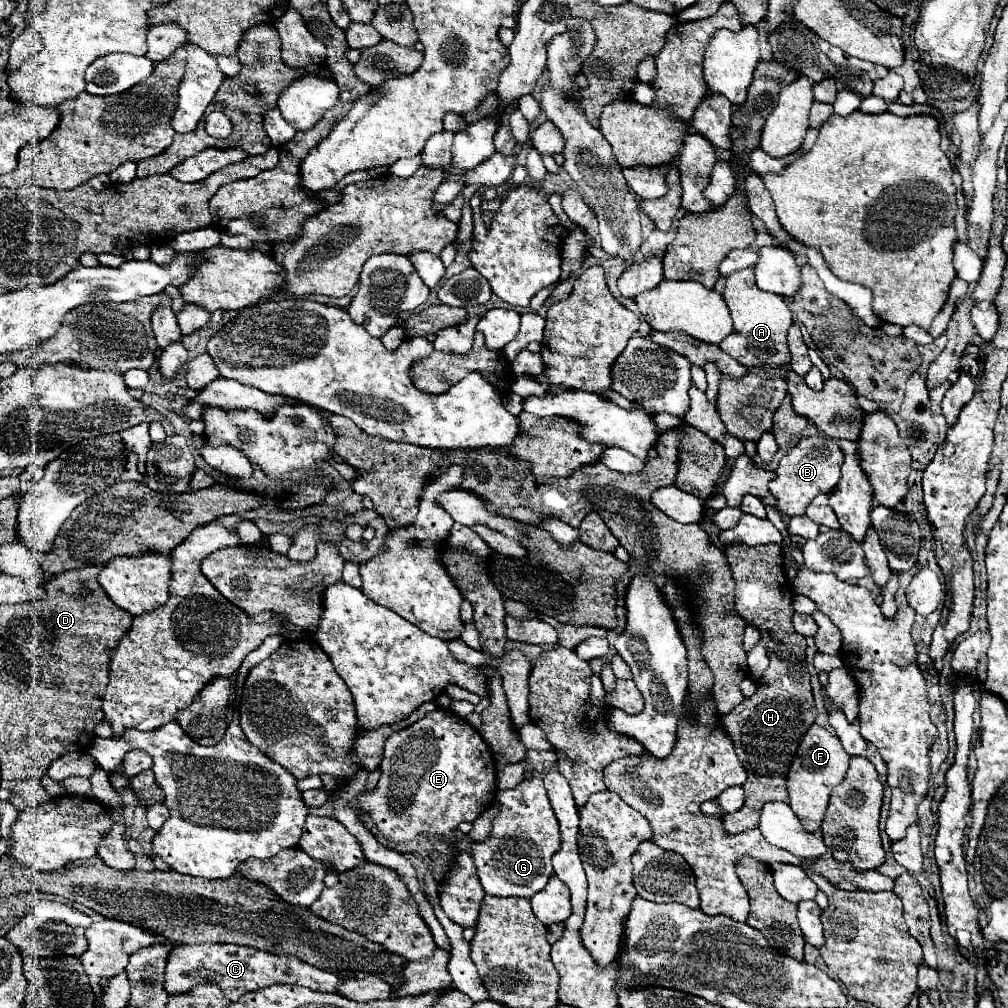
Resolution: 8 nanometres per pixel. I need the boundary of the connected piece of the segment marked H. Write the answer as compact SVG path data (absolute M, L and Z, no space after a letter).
M732 544L726 548L726 558L732 570L732 578L736 580L736 612L746 620L746 624L752 624L760 630L762 642L768 648L770 656L770 666L764 672L764 676L758 680L758 690L752 698L746 698L734 712L722 716L722 724L726 732L730 734L736 754L742 762L742 766L748 772L748 780L744 782L744 806L734 812L734 814L724 814L722 822L728 834L738 834L750 828L758 826L758 816L760 810L766 802L770 800L782 800L788 802L788 792L786 792L786 774L790 770L794 752L800 744L800 738L806 734L806 730L814 724L816 720L816 704L812 698L812 688L810 688L810 674L806 668L804 660L804 650L806 650L806 638L792 628L792 594L788 588L788 578L784 574L784 564L782 564L782 548L778 544L766 544L766 546L746 546L746 544Z

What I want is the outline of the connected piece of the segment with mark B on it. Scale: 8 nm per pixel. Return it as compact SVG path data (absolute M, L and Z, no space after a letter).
M806 436L792 446L784 458L778 464L778 476L770 482L770 492L778 496L778 504L782 504L782 510L788 516L798 516L806 512L806 506L810 500L818 494L828 494L832 492L834 484L838 482L840 476L840 464L844 460L844 454L834 438L826 436Z

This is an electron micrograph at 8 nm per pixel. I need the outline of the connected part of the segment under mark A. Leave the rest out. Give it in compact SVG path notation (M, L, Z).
M744 268L726 276L724 300L730 308L730 316L734 320L734 328L730 336L726 336L720 346L732 358L736 358L744 366L780 366L790 362L790 350L786 344L786 332L792 324L792 314L782 296L764 292L756 286L754 270Z

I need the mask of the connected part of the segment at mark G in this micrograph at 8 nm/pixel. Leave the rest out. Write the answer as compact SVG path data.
M534 774L524 778L512 790L496 794L500 812L492 822L492 830L484 842L472 842L470 856L478 870L480 884L488 896L534 896L552 876L552 856L560 848L560 830L556 816L546 800L542 776Z

